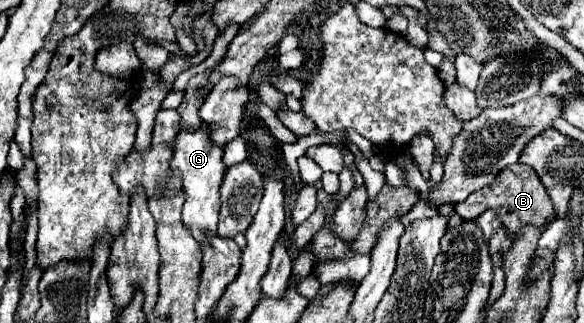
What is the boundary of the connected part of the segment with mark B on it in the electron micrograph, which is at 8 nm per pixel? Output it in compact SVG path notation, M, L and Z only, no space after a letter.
M523 164L509 166L507 170L503 170L503 174L499 174L499 178L495 178L495 182L491 182L491 186L485 186L483 190L475 190L475 194L471 194L467 202L461 202L459 206L455 206L455 212L463 220L473 220L485 210L495 210L499 218L505 220L511 232L519 232L527 224L547 226L555 218L555 210L553 210L553 204L545 186L539 182L539 176L535 174L535 170Z

